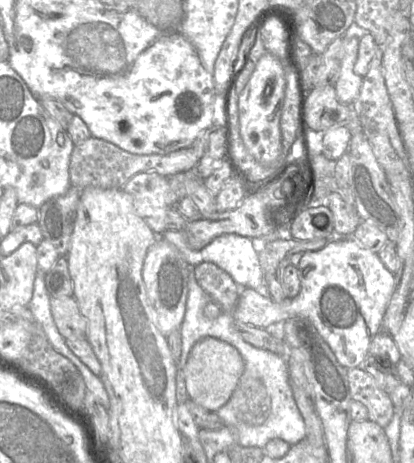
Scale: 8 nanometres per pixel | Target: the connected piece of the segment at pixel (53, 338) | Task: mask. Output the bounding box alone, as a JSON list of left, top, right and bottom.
[28,271,82,364]

